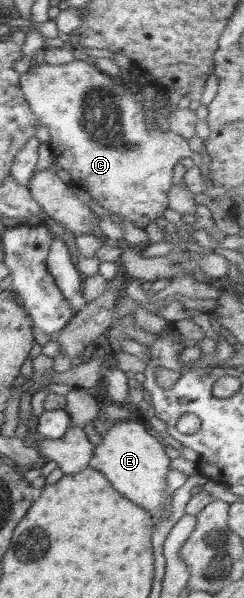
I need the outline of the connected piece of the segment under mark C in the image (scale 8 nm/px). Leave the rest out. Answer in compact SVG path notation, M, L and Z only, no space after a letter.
M78 54L77 57L65 65L53 65L50 63L44 63L41 59L32 63L29 71L20 74L20 86L24 95L24 98L28 101L32 112L37 116L36 126L42 125L48 128L50 135L50 147L52 149L52 155L54 156L58 165L64 169L64 171L70 174L71 182L76 184L76 190L84 190L90 194L92 199L100 205L102 208L110 211L111 213L117 213L122 217L126 217L130 223L133 223L138 229L146 229L148 224L155 222L156 219L162 217L162 213L169 208L168 192L173 186L173 173L174 167L178 161L182 161L185 158L193 159L196 163L201 163L200 154L193 152L189 148L189 142L182 136L176 134L176 132L161 131L159 125L153 129L149 129L149 124L146 123L146 112L142 107L142 102L138 101L138 94L132 93L130 87L127 84L122 83L120 80L107 75L105 72L100 71L94 65L94 63L82 54Z

